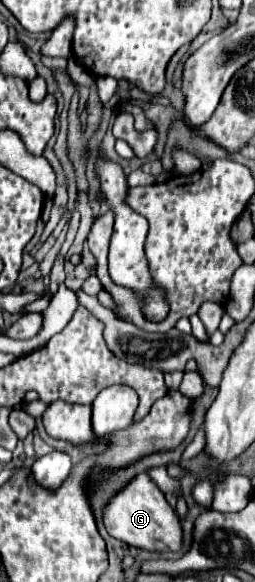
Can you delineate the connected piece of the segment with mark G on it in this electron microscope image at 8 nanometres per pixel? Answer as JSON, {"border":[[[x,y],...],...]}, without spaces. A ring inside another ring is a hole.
{"border":[[[147,473],[133,477],[117,495],[111,497],[103,509],[103,523],[111,537],[145,551],[179,551],[183,543],[183,531],[177,513],[169,507],[165,495]]]}

